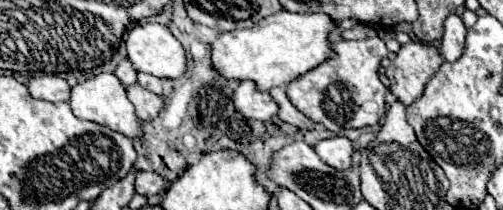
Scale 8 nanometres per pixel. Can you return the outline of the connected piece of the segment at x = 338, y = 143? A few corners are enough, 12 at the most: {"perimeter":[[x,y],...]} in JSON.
{"perimeter":[[320,140],[316,154],[336,170],[352,170],[352,140]]}

